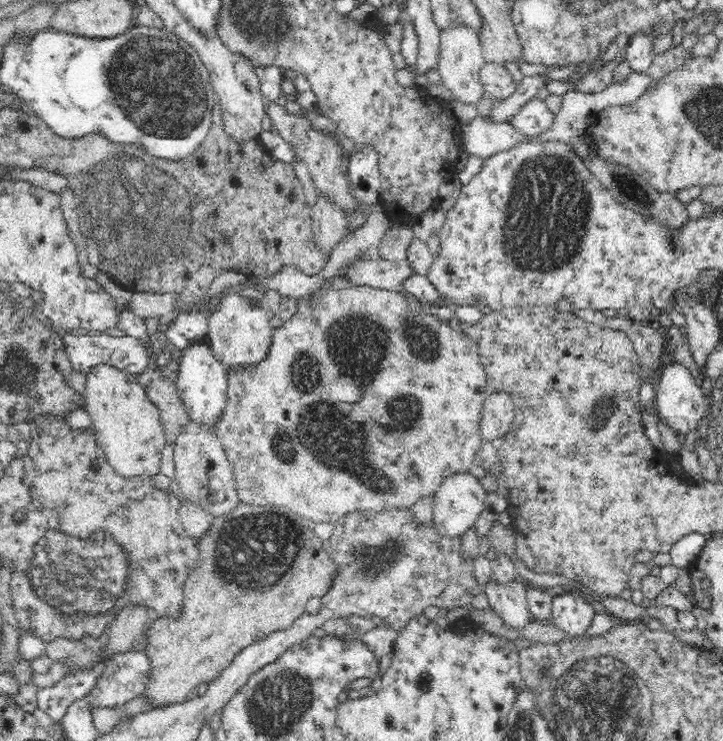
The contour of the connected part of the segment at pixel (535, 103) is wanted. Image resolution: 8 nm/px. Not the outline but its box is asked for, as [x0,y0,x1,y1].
[510,98,554,139]

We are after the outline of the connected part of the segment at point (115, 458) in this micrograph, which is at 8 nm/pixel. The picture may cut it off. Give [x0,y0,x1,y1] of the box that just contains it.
[84,365,166,478]

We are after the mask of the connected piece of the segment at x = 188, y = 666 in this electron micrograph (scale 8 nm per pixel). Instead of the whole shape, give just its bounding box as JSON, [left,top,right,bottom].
[146,501,341,704]

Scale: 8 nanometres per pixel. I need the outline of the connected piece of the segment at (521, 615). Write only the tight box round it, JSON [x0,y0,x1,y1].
[484,580,533,629]

